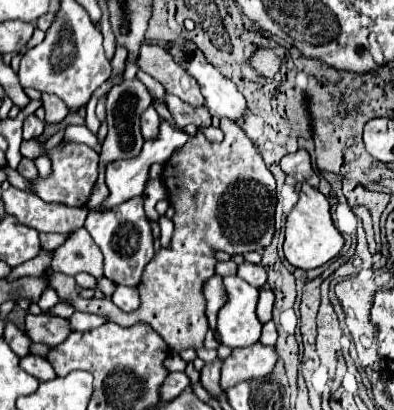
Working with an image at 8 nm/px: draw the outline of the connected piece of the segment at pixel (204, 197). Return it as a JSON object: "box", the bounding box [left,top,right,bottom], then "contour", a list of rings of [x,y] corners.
{"box":[50,118,274,354],"contour":[[[222,118],[220,128],[224,132],[224,140],[220,144],[206,142],[206,138],[198,132],[186,142],[186,146],[174,152],[168,164],[164,164],[162,182],[170,200],[174,200],[176,214],[172,222],[176,228],[170,246],[162,246],[144,268],[142,282],[138,286],[140,306],[134,312],[122,312],[114,308],[110,298],[84,300],[78,296],[72,276],[50,272],[50,286],[58,292],[60,298],[70,300],[76,310],[102,316],[120,326],[146,322],[166,340],[170,350],[176,354],[186,348],[198,350],[204,346],[208,318],[204,314],[206,302],[202,296],[202,286],[204,280],[214,274],[214,250],[246,254],[252,250],[262,250],[264,236],[268,236],[268,244],[274,236],[274,176],[266,168],[256,144],[236,122]]]}

